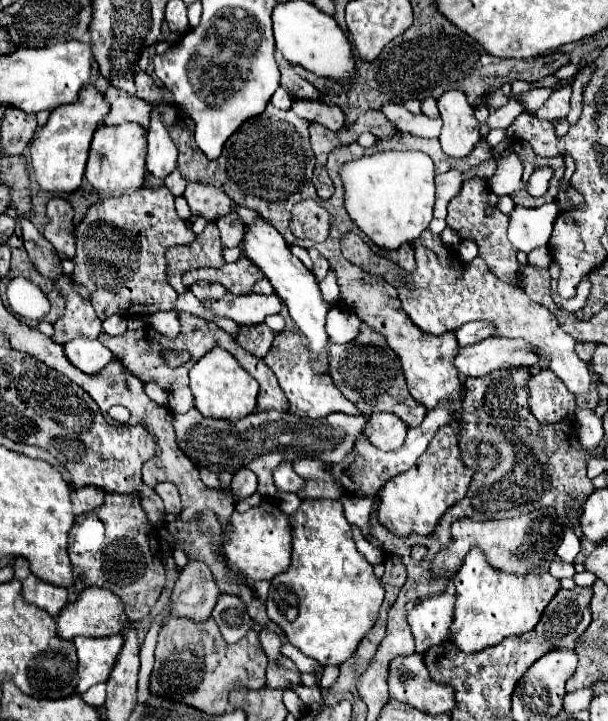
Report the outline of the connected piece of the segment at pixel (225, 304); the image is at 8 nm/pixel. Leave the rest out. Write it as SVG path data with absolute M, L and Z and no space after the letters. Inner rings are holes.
M225 295L221 301L213 303L213 305L205 305L209 309L213 309L217 315L221 317L229 317L239 325L255 325L255 323L263 323L267 315L275 315L281 311L283 303L279 301L279 297L273 295Z

